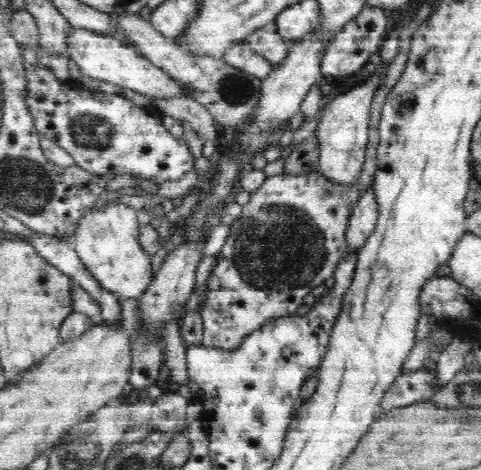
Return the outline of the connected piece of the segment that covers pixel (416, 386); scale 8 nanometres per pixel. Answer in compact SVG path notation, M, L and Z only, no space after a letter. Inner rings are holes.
M420 370L400 373L394 384L384 393L380 411L405 407L422 399L428 399L435 392L433 389L433 370Z

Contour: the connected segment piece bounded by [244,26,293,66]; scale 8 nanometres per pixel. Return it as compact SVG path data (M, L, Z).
M272 26L254 30L244 41L251 50L264 56L272 66L281 63L293 44L280 37Z

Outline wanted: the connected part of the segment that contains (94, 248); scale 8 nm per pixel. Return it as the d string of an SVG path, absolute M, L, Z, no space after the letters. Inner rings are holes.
M116 196L105 206L94 206L82 216L72 238L75 251L102 289L124 299L138 300L152 282L150 255L141 250L138 211L122 204Z

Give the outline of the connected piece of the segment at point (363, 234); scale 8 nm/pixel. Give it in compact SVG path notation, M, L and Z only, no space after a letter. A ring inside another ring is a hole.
M374 187L363 191L362 198L355 204L346 232L348 253L356 253L362 248L371 230L376 226L379 212L377 210Z

